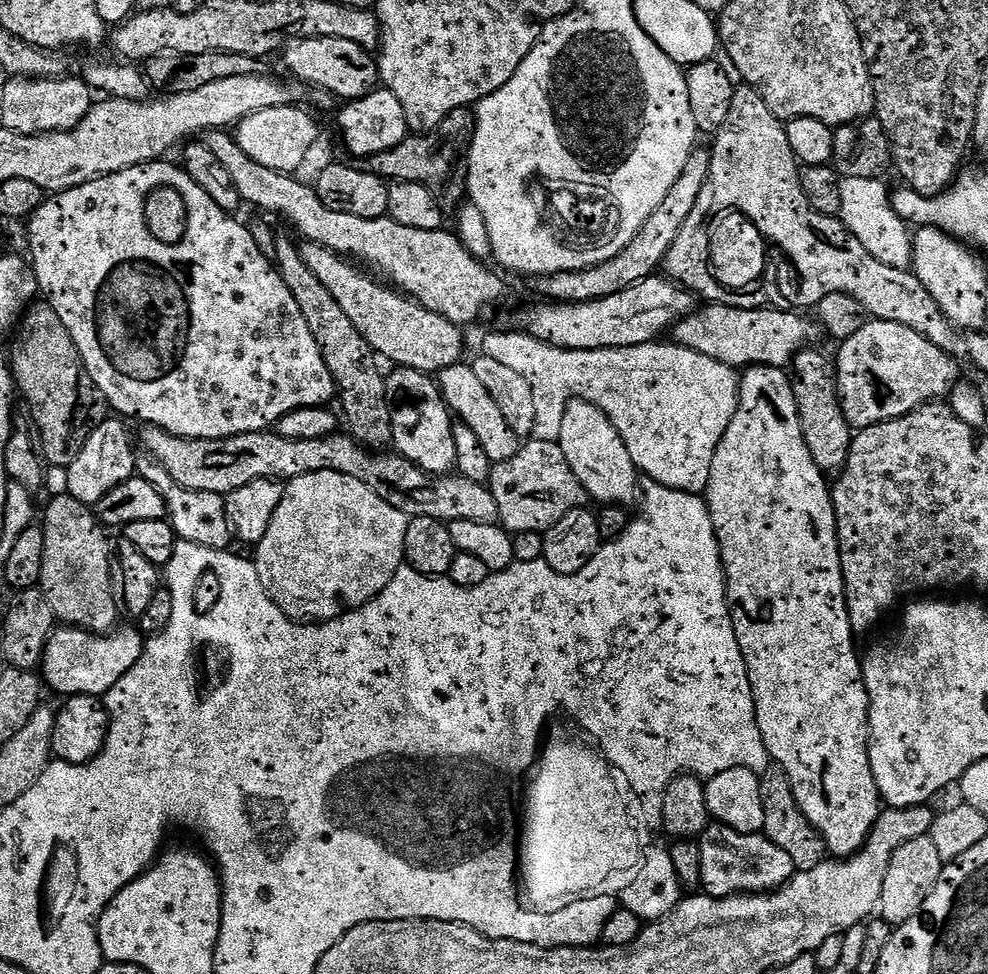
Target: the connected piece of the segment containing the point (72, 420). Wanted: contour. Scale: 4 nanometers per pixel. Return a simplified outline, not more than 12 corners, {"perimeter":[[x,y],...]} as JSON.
{"perimeter":[[51,304],[11,344],[39,451],[67,469],[109,419]]}

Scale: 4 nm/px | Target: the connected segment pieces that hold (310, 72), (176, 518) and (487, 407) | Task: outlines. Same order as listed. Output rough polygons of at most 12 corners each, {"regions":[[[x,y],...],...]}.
{"regions":[[[346,38],[294,40],[284,64],[347,102],[376,91],[377,57]],[[144,454],[138,475],[165,502],[177,537],[227,551],[225,497],[178,486]],[[471,363],[442,370],[448,411],[474,430],[493,465],[518,454],[522,437]]]}

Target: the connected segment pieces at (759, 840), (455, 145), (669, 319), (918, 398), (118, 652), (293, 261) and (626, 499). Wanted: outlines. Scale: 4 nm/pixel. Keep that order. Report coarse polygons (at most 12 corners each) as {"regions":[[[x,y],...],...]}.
{"regions":[[[763,834],[699,836],[709,896],[774,892],[797,873]],[[472,108],[427,134],[365,156],[366,174],[426,186],[459,209],[468,183]],[[667,275],[536,302],[511,327],[566,350],[659,341],[698,300]],[[898,322],[837,348],[854,430],[943,401],[957,361]],[[60,626],[42,680],[60,695],[98,696],[144,653],[139,627]],[[277,235],[286,282],[338,389],[359,444],[392,444],[376,351],[314,276]],[[569,400],[558,443],[597,505],[637,503],[638,473],[610,418]]]}

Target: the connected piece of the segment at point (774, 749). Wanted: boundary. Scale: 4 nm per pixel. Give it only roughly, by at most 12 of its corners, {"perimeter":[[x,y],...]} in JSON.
{"perimeter":[[743,369],[706,493],[756,721],[833,857],[882,801],[832,490]]}

